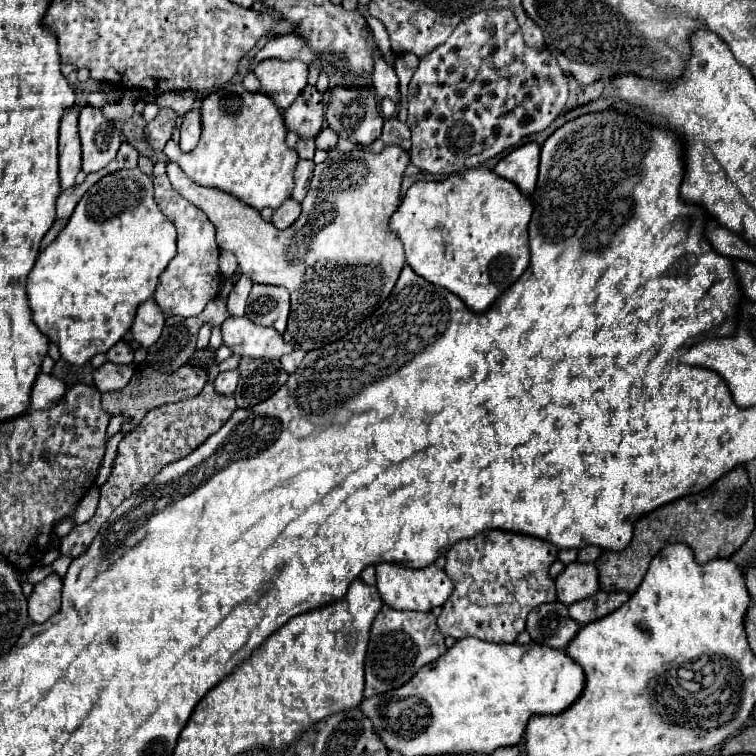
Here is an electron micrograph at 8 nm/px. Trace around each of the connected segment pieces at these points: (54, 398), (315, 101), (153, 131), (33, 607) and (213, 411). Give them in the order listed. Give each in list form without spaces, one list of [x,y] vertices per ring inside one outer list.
[[[40,374],[36,384],[34,384],[34,390],[32,390],[32,396],[30,396],[30,402],[32,402],[32,408],[52,408],[52,404],[60,402],[60,398],[66,394],[68,386],[58,380],[56,376],[50,376],[50,374]]]
[[[306,86],[302,94],[284,110],[286,128],[296,130],[300,138],[314,138],[324,122],[324,100],[314,86]]]
[[[160,108],[158,116],[146,126],[146,142],[154,152],[162,152],[166,142],[172,138],[172,130],[176,128],[176,112],[170,108]]]
[[[56,572],[48,574],[42,582],[34,586],[32,596],[28,598],[28,614],[30,620],[36,624],[46,622],[60,610],[60,594],[62,594],[62,580]]]
[[[208,382],[204,386],[204,390],[194,398],[152,408],[144,416],[144,420],[132,432],[128,432],[128,436],[124,436],[124,440],[118,444],[118,454],[116,454],[116,460],[112,466],[112,474],[110,474],[108,482],[100,488],[102,498],[96,508],[96,514],[86,524],[74,526],[72,532],[66,538],[62,538],[62,542],[60,542],[62,554],[70,556],[72,560],[82,556],[84,550],[90,548],[98,530],[104,526],[104,522],[110,518],[110,514],[116,510],[116,506],[122,500],[130,498],[134,492],[138,492],[140,488],[150,484],[152,478],[164,466],[168,466],[180,458],[186,458],[190,452],[194,452],[208,436],[218,432],[218,428],[222,428],[228,422],[228,418],[232,416],[232,412],[236,408],[238,406],[236,406],[234,396],[220,396],[214,390],[212,382]]]

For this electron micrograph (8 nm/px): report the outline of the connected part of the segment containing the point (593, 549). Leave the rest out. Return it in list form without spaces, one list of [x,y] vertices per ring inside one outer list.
[[[586,546],[578,554],[578,562],[594,562],[600,554],[602,554],[602,548],[598,548],[598,546]]]

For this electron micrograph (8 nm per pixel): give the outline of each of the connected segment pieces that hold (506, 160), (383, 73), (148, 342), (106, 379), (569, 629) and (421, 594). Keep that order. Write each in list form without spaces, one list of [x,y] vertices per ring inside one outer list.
[[[528,142],[512,150],[508,156],[504,156],[494,166],[494,172],[502,178],[512,180],[514,184],[518,184],[522,194],[530,196],[534,192],[538,178],[538,162],[540,162],[540,146],[536,142]]]
[[[376,52],[376,54],[374,54],[372,86],[374,86],[374,90],[376,90],[378,96],[382,96],[382,98],[388,96],[388,98],[392,98],[392,100],[398,104],[398,102],[400,102],[400,92],[398,92],[398,84],[394,84],[394,82],[398,82],[398,76],[396,76],[394,68],[390,68],[390,66],[384,62],[382,54]]]
[[[154,298],[146,300],[144,304],[140,304],[138,308],[138,314],[136,314],[136,320],[132,324],[132,336],[138,344],[142,346],[152,346],[160,334],[162,334],[162,328],[164,328],[164,314],[160,312],[158,304],[154,302]]]
[[[106,362],[94,372],[94,382],[100,392],[110,392],[110,390],[120,390],[124,388],[134,374],[134,364],[120,366],[114,362]]]
[[[550,602],[528,614],[526,630],[536,644],[544,644],[550,648],[566,648],[570,640],[578,634],[580,624],[568,616],[566,604]]]
[[[382,562],[376,566],[376,586],[380,590],[384,604],[392,606],[394,610],[416,610],[416,612],[428,612],[434,606],[442,606],[454,590],[454,584],[448,578],[448,574],[442,568],[436,568],[434,564],[414,570],[400,564]]]

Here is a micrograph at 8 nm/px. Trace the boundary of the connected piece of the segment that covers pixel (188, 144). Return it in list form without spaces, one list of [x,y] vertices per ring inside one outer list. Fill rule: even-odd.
[[[194,108],[190,110],[180,126],[182,138],[180,138],[180,150],[182,152],[190,152],[192,148],[196,148],[198,140],[200,140],[200,132],[202,132],[202,122],[200,122],[200,110]]]

